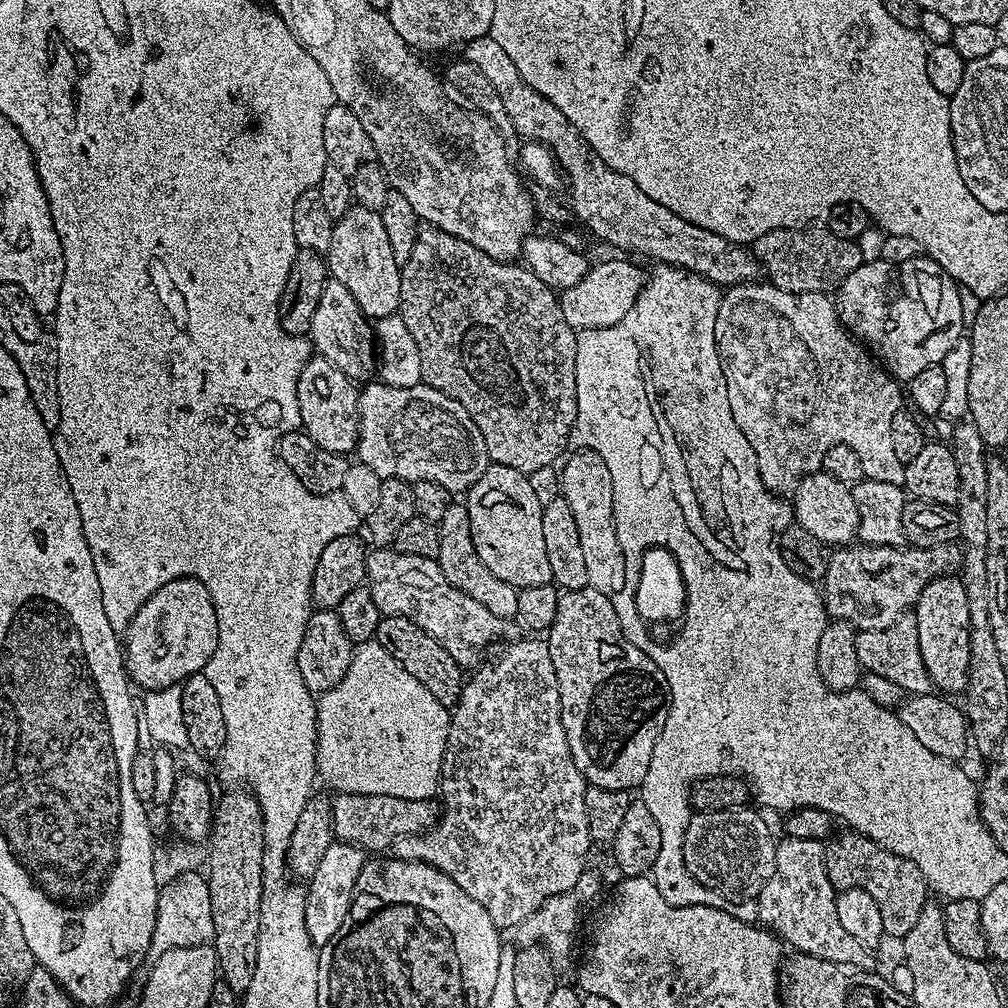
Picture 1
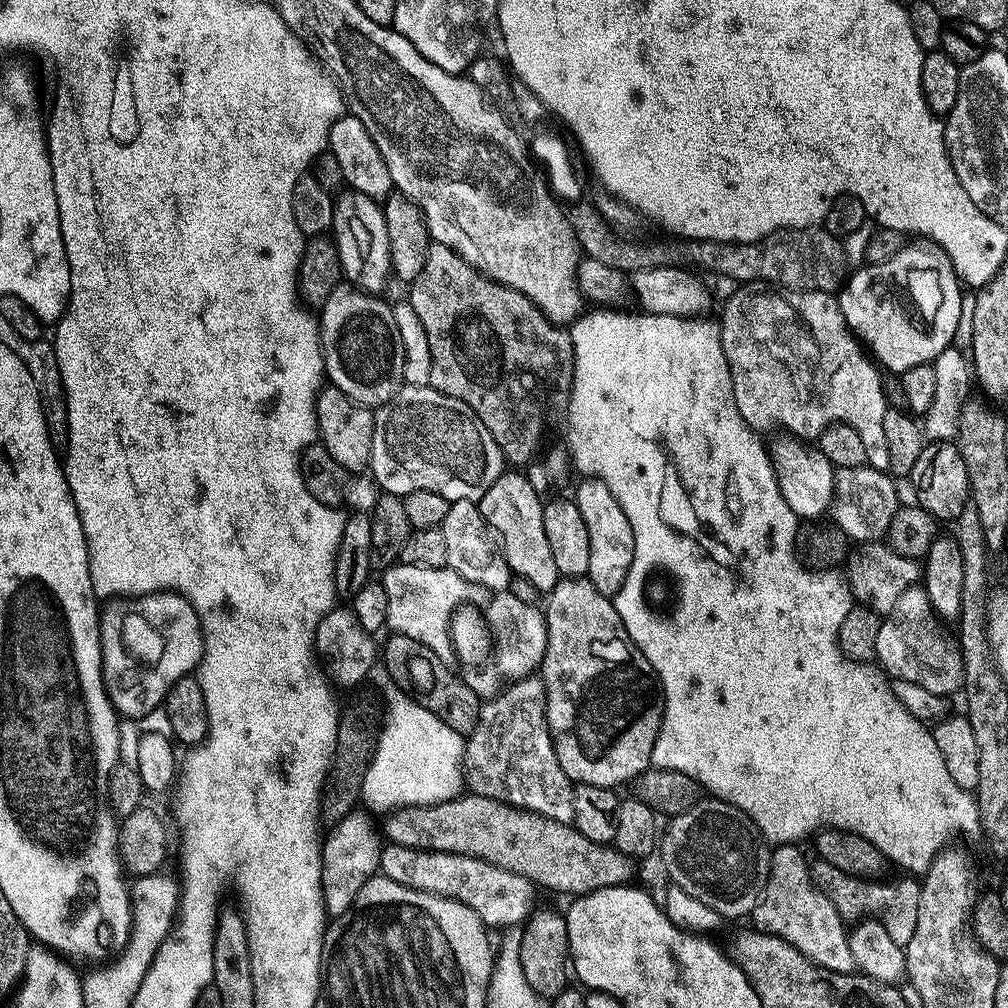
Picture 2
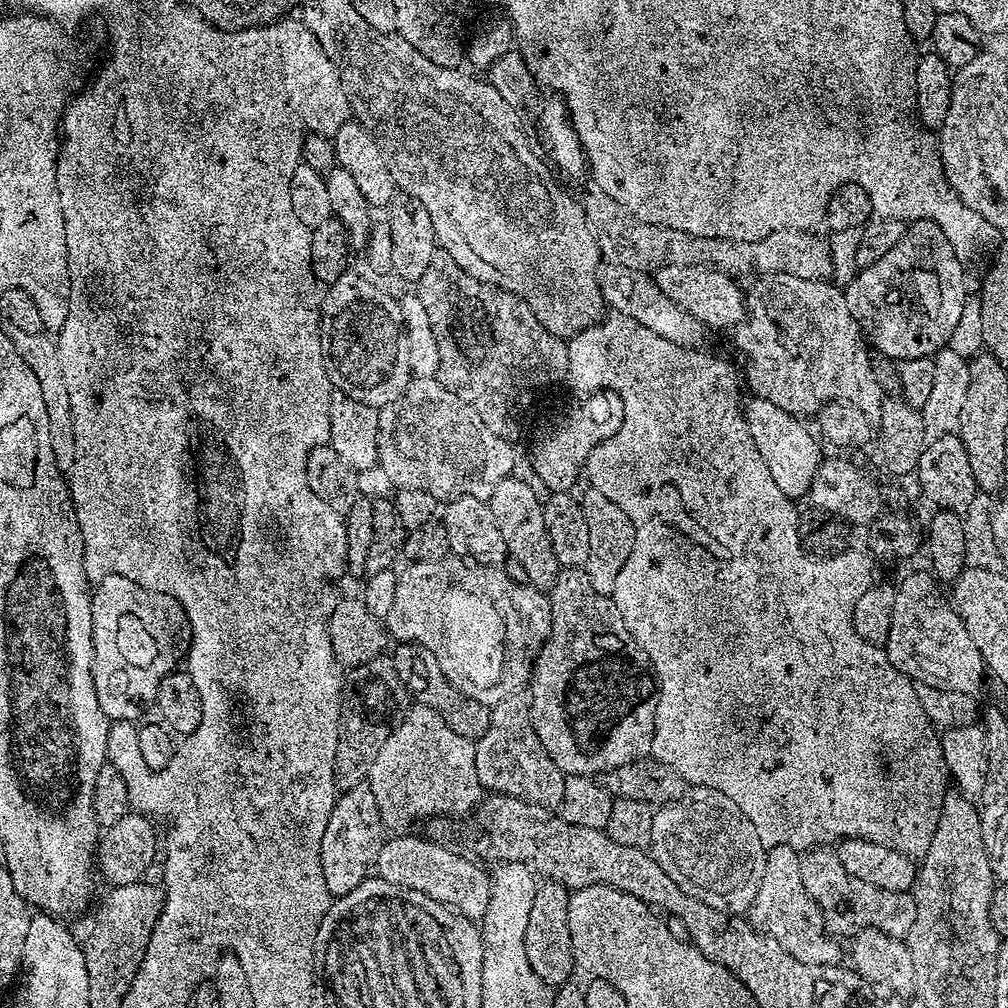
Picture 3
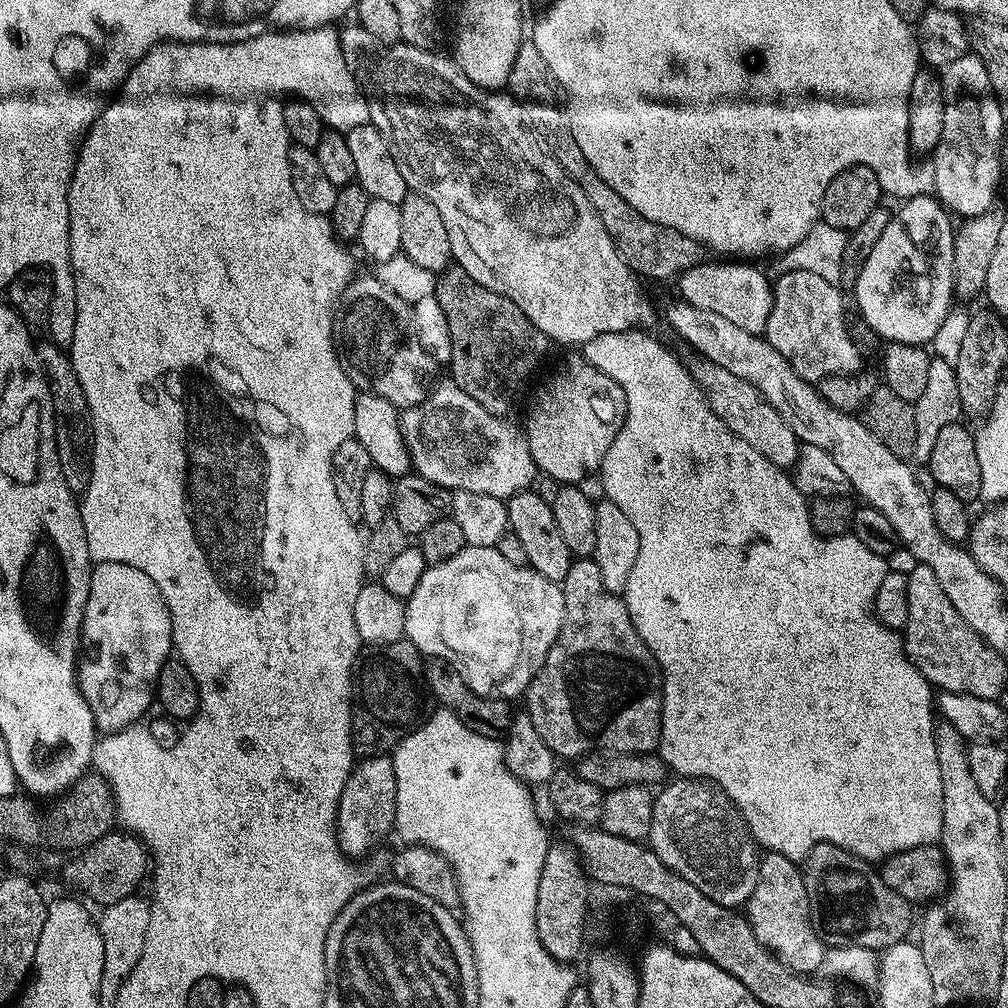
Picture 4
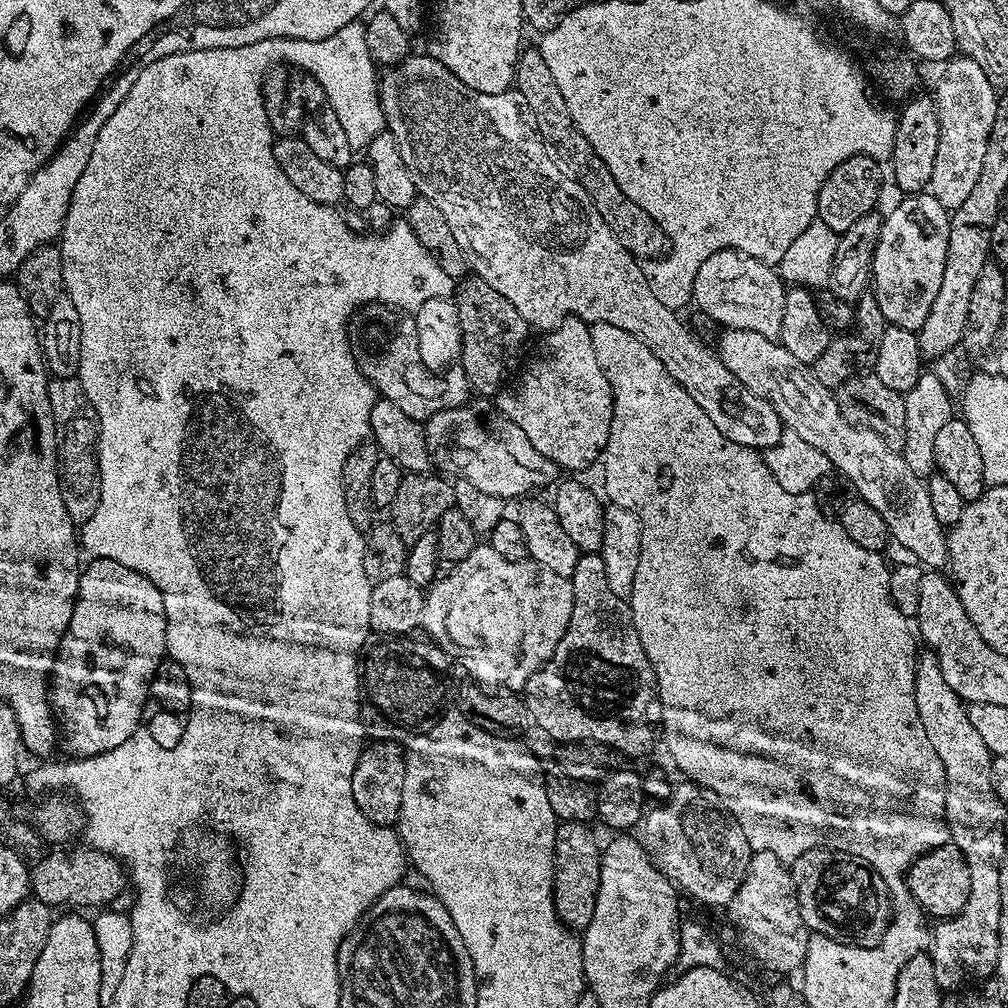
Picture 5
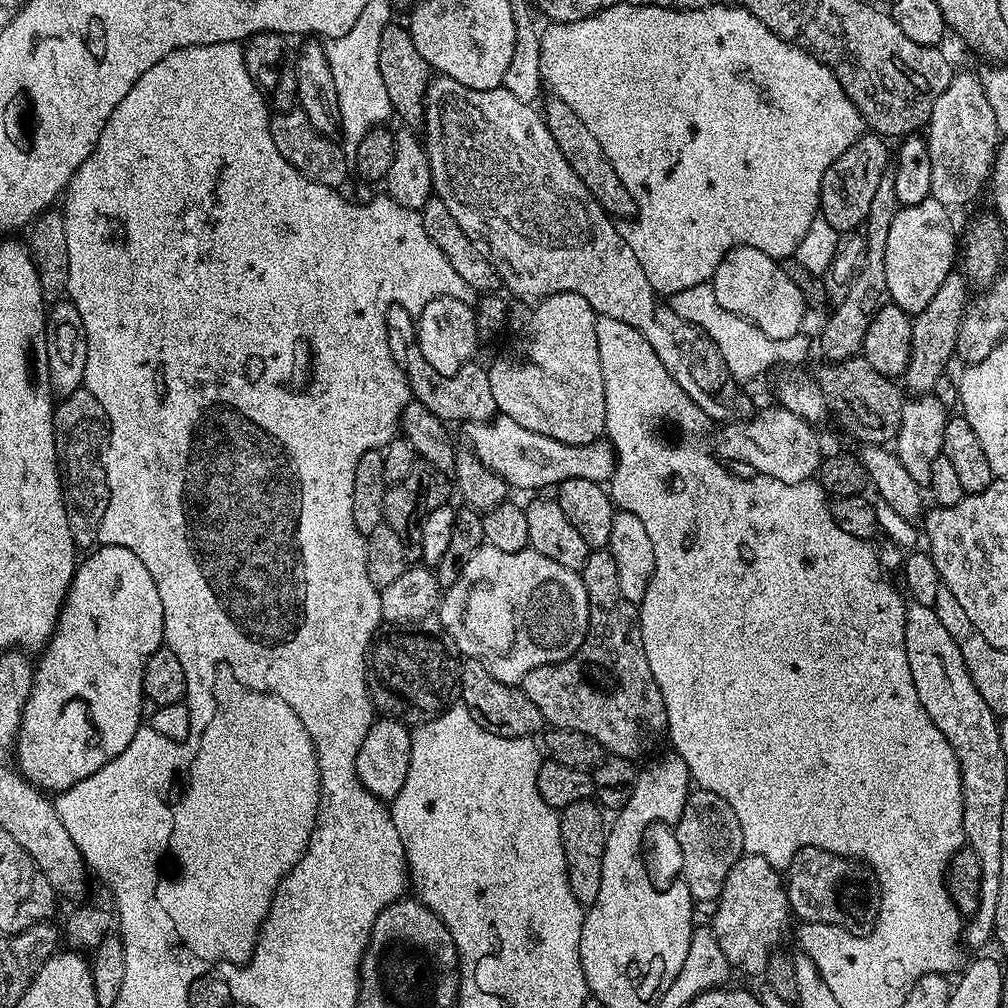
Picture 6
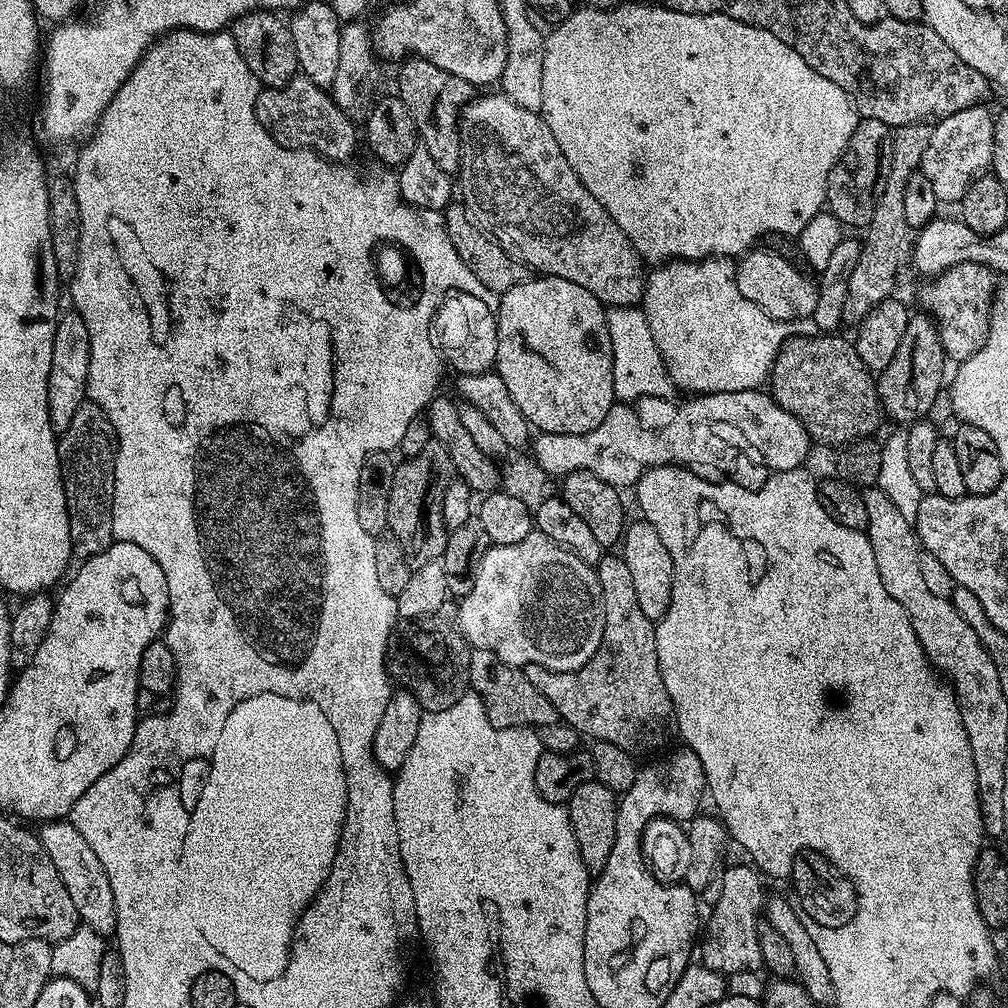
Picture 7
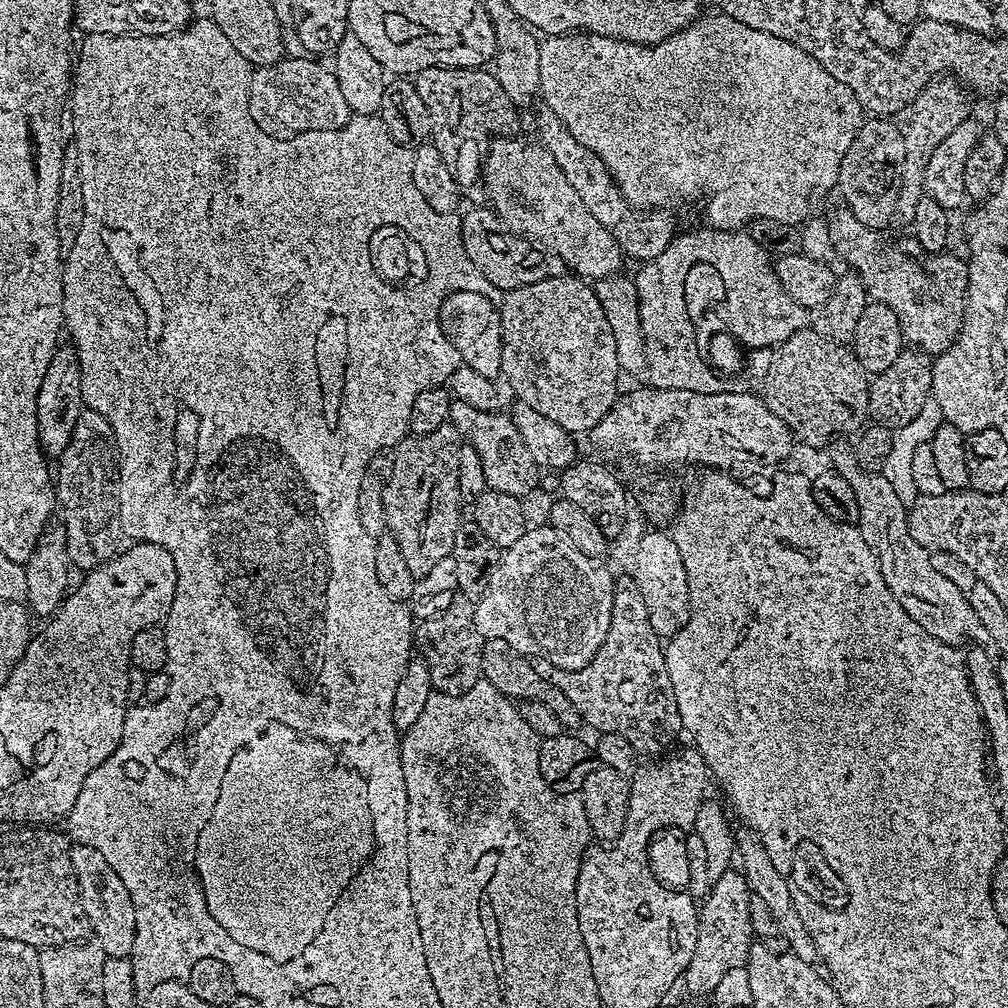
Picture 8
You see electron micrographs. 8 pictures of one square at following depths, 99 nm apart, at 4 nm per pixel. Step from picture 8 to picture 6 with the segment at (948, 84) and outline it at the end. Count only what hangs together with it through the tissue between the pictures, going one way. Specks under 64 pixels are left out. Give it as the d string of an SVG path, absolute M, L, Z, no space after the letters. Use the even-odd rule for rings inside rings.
M894 170L884 172L878 182L877 193L870 202L870 213L862 226L864 233L864 263L856 271L856 277L850 282L850 290L840 304L835 305L820 332L820 352L825 361L851 360L864 347L866 330L870 330L870 322L874 322L874 314L882 310L890 302L888 287L886 286L886 241L890 232L890 225L900 209L894 187Z

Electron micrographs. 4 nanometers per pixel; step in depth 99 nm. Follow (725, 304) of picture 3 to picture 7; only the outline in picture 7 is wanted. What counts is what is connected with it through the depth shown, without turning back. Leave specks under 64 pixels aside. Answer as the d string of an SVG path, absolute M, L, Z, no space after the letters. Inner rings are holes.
M749 250L739 257L736 264L736 285L738 290L750 302L754 302L766 314L775 320L807 321L814 314L814 306L818 306L817 281L808 276L803 276L790 261L787 255L763 250L756 252Z

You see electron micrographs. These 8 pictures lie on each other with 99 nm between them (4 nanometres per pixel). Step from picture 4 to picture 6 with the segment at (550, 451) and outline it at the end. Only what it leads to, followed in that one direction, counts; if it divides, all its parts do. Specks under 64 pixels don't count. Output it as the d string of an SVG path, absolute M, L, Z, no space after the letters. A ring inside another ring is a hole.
M559 292L553 296L545 296L543 300L535 301L531 306L525 308L528 309L521 316L513 315L511 317L512 341L509 342L508 349L493 364L487 365L490 391L494 394L497 413L518 422L518 426L526 426L526 430L534 430L534 434L546 434L546 438L554 438L558 442L566 442L574 446L594 443L595 440L599 440L605 435L604 423L606 422L606 386L602 374L602 362L598 354L597 314L595 310L590 306L590 302L586 302L586 298L582 298L582 294L574 294L573 292Z

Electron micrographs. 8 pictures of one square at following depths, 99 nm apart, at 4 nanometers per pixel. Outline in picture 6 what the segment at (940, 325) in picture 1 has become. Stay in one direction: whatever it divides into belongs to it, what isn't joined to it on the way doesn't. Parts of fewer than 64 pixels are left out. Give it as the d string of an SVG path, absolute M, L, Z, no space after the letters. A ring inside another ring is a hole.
M932 197L922 203L903 205L890 225L886 241L886 286L891 303L915 314L934 298L958 260L958 236L954 234L951 213Z

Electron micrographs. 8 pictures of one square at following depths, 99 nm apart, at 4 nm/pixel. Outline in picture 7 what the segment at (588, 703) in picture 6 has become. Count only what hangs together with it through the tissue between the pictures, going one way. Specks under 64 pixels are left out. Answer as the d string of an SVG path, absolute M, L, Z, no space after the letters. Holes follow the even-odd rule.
M601 555L594 565L598 586L602 586L604 595L604 625L602 642L598 650L578 670L573 672L555 672L537 664L527 664L522 671L539 693L554 706L557 717L579 732L581 737L592 736L593 741L614 742L622 750L633 754L652 752L660 748L671 736L674 736L676 711L666 694L662 674L658 670L658 650L656 649L656 626L653 620L642 614L638 607L638 597L634 594L634 582L630 570L626 567L623 555Z

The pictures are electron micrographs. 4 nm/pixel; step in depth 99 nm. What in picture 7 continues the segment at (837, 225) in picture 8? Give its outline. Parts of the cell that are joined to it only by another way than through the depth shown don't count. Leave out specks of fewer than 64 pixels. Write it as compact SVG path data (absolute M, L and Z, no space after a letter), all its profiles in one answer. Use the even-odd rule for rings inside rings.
M974 261L950 266L935 277L936 284L928 284L920 292L920 305L936 321L942 338L945 357L959 362L978 354L986 342L988 320L992 316L992 301L998 287L998 276L986 265Z

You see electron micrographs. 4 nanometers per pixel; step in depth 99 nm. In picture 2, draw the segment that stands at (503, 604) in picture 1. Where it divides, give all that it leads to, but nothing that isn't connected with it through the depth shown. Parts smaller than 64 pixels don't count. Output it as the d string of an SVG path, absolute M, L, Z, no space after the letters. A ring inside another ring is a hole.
M451 501L446 510L446 518L442 527L446 538L447 567L456 571L462 578L476 583L492 594L503 593L509 587L513 574L490 539L489 529L480 514L480 505L477 501ZM488 536L490 541L488 541Z

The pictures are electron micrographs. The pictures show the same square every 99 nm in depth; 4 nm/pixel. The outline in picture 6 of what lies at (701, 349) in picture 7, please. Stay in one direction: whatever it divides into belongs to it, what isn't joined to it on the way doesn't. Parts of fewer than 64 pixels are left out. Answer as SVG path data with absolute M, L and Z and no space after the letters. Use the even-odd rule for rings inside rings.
M708 284L690 286L688 290L671 293L670 300L672 312L678 314L678 318L698 325L711 338L714 346L718 346L730 374L738 382L756 380L763 372L771 373L777 366L800 366L805 363L803 360L808 356L807 335L801 334L791 336L788 340L779 340L770 338L770 334L762 334L762 330L758 330L758 326L754 326L746 318L732 314L730 310L724 310Z

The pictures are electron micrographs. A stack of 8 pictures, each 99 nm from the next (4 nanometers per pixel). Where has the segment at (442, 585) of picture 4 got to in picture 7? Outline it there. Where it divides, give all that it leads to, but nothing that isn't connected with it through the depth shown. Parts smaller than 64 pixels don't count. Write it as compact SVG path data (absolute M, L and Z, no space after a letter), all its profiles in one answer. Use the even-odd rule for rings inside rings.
M535 530L526 534L522 542L489 548L482 566L478 566L474 587L459 604L458 627L464 639L472 648L490 650L490 654L512 668L522 670L527 664L537 664L555 672L573 672L596 653L602 642L604 595L595 567Z

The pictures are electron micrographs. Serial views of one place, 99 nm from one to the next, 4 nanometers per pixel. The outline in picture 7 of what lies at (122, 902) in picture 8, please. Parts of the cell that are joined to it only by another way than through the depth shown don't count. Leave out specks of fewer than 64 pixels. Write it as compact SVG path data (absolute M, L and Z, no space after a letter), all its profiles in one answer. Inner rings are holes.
M67 819L41 823L38 835L46 854L50 854L50 862L54 862L54 870L58 870L62 878L62 886L66 886L74 901L74 910L78 910L81 925L93 928L102 937L111 937L116 930L114 890L110 890L110 878L106 878L106 870L102 870L98 854L90 850L86 838L82 838L82 834L78 834L76 827Z

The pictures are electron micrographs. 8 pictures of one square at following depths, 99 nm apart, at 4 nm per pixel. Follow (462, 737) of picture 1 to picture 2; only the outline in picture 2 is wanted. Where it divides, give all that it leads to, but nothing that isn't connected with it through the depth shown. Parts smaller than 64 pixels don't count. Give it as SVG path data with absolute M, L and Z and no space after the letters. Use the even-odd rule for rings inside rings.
M539 675L513 679L503 690L481 703L480 717L464 742L462 780L467 791L477 796L501 800L514 808L536 812L558 823L571 825L575 821L574 781L566 774L566 770L562 770L558 760L556 744L548 729L548 694ZM384 846L380 850L379 871L399 884L423 892L437 892L470 906L489 929L523 925L534 911L537 889L525 876L506 872L476 856L457 856L455 852L421 852L415 848Z

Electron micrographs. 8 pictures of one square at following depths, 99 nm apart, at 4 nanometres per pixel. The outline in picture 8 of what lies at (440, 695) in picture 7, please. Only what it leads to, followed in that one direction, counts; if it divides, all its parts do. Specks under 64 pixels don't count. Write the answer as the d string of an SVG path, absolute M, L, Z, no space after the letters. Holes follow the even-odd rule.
M457 595L442 614L419 621L414 628L414 648L430 670L433 689L448 696L461 696L482 679L484 635L476 625L476 605L466 596Z

